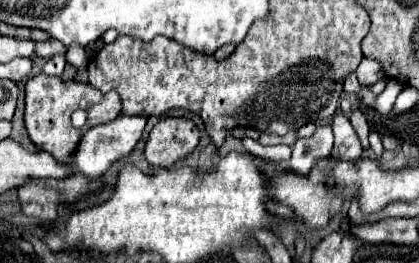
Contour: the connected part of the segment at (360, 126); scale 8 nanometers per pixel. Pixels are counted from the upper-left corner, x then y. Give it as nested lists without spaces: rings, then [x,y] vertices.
[[[359,110],[353,112],[351,114],[351,124],[353,124],[353,128],[355,128],[357,136],[359,136],[359,142],[361,142],[363,150],[367,150],[369,148],[369,140],[367,140],[367,136],[369,136],[369,124],[367,124],[363,112],[359,112]]]

